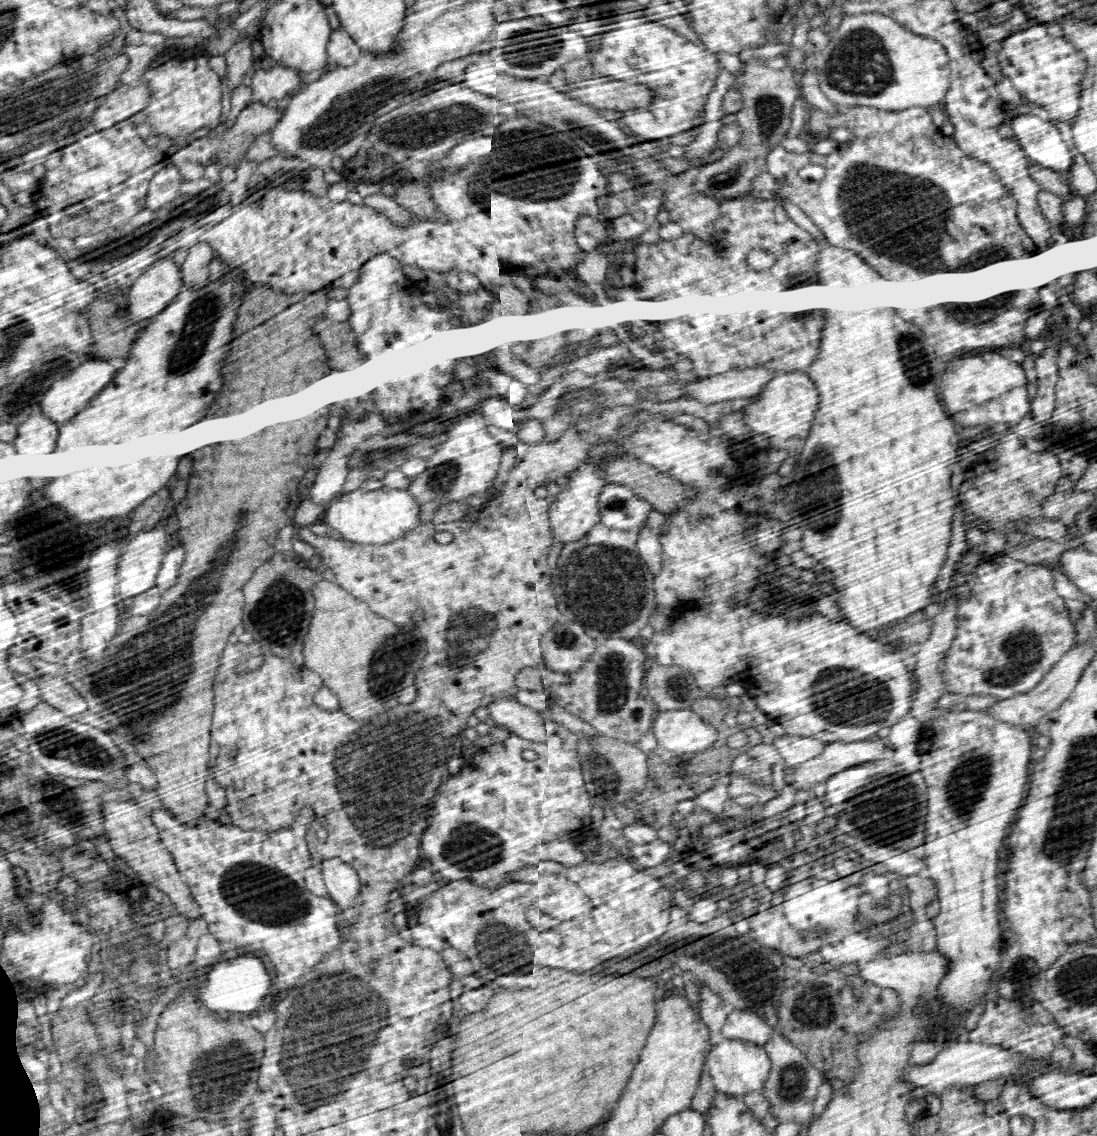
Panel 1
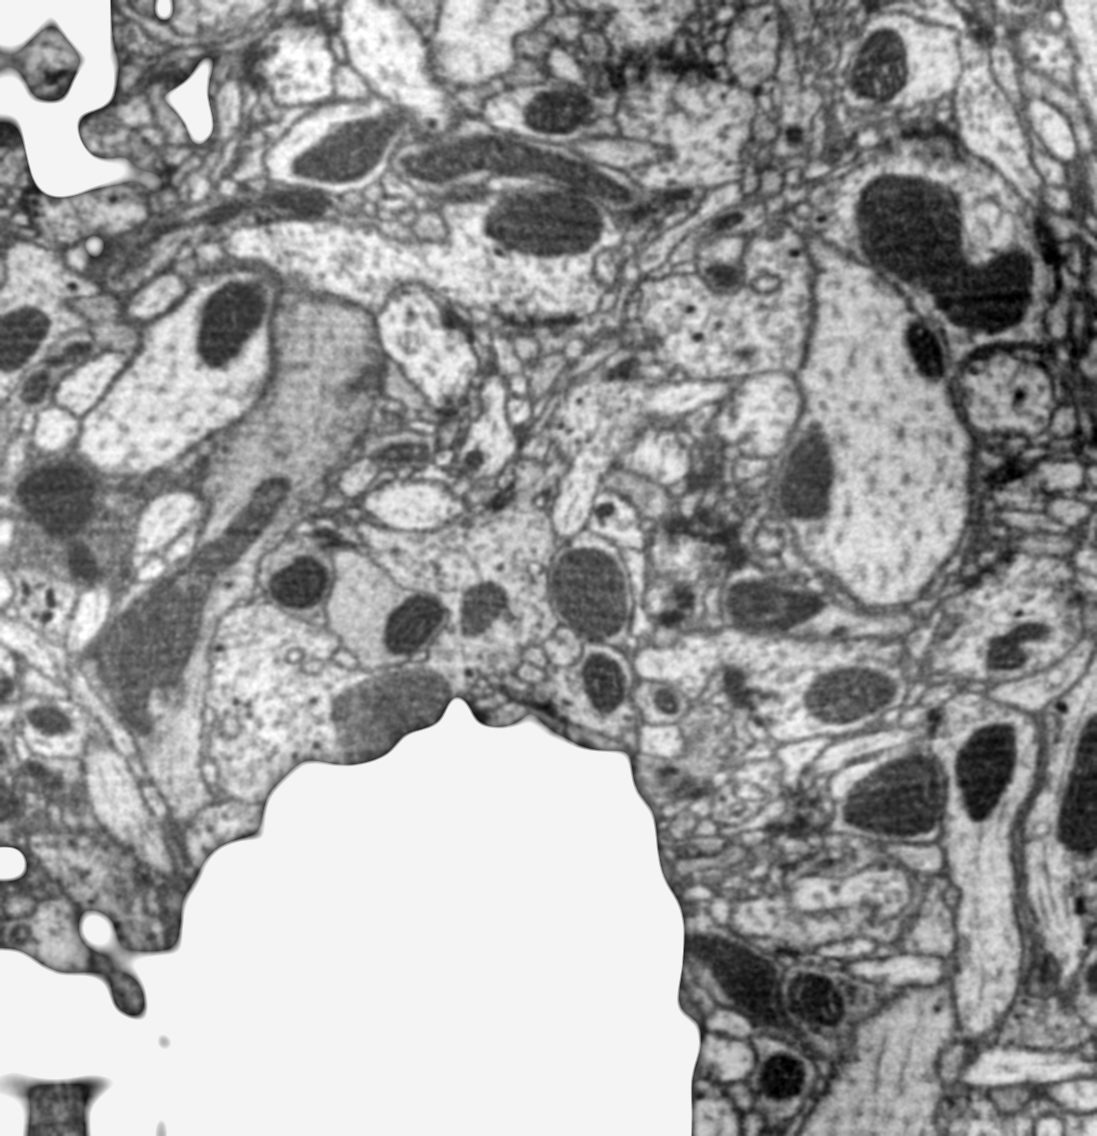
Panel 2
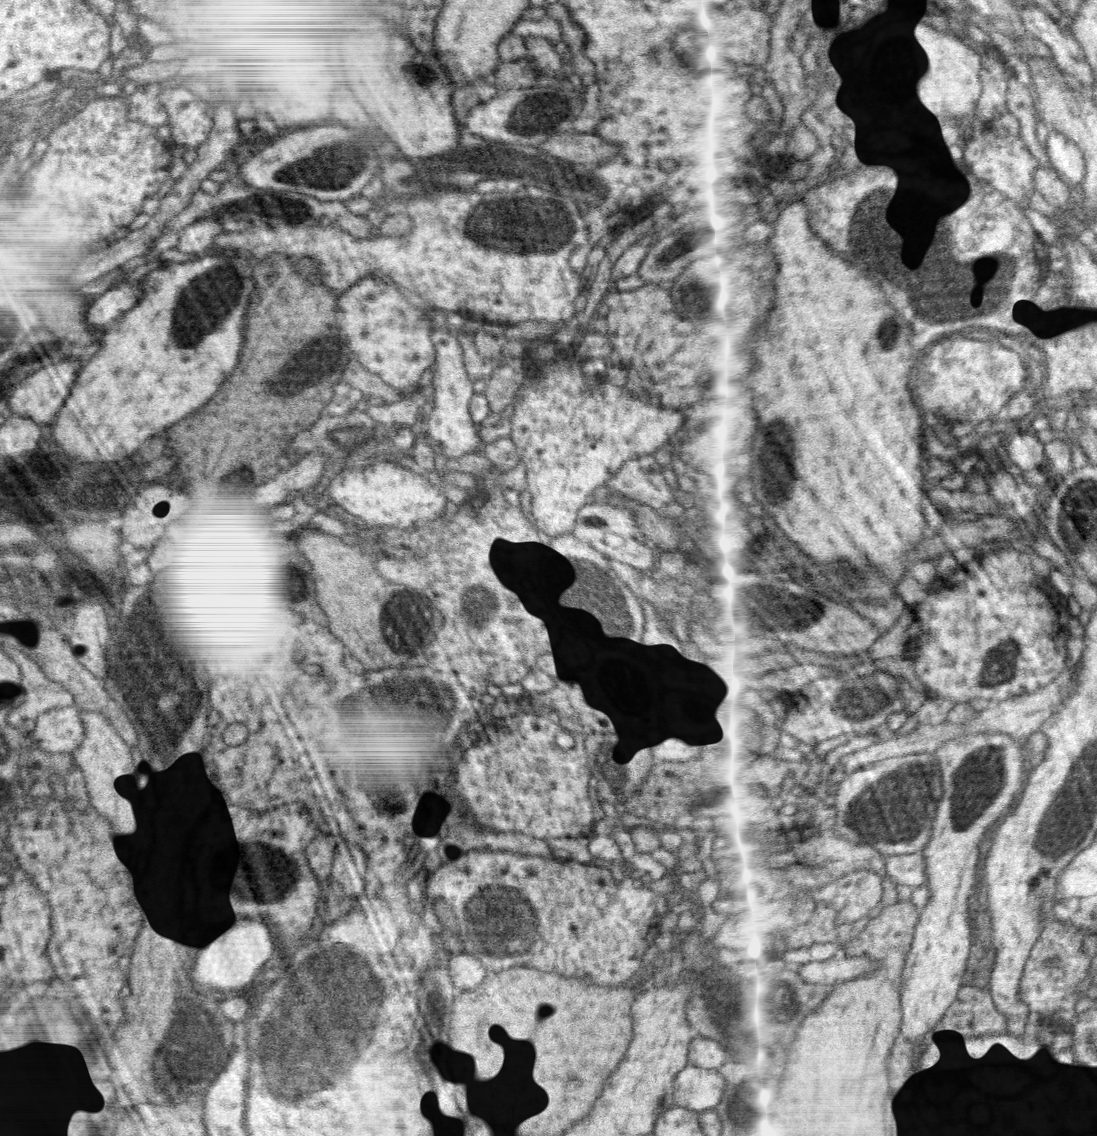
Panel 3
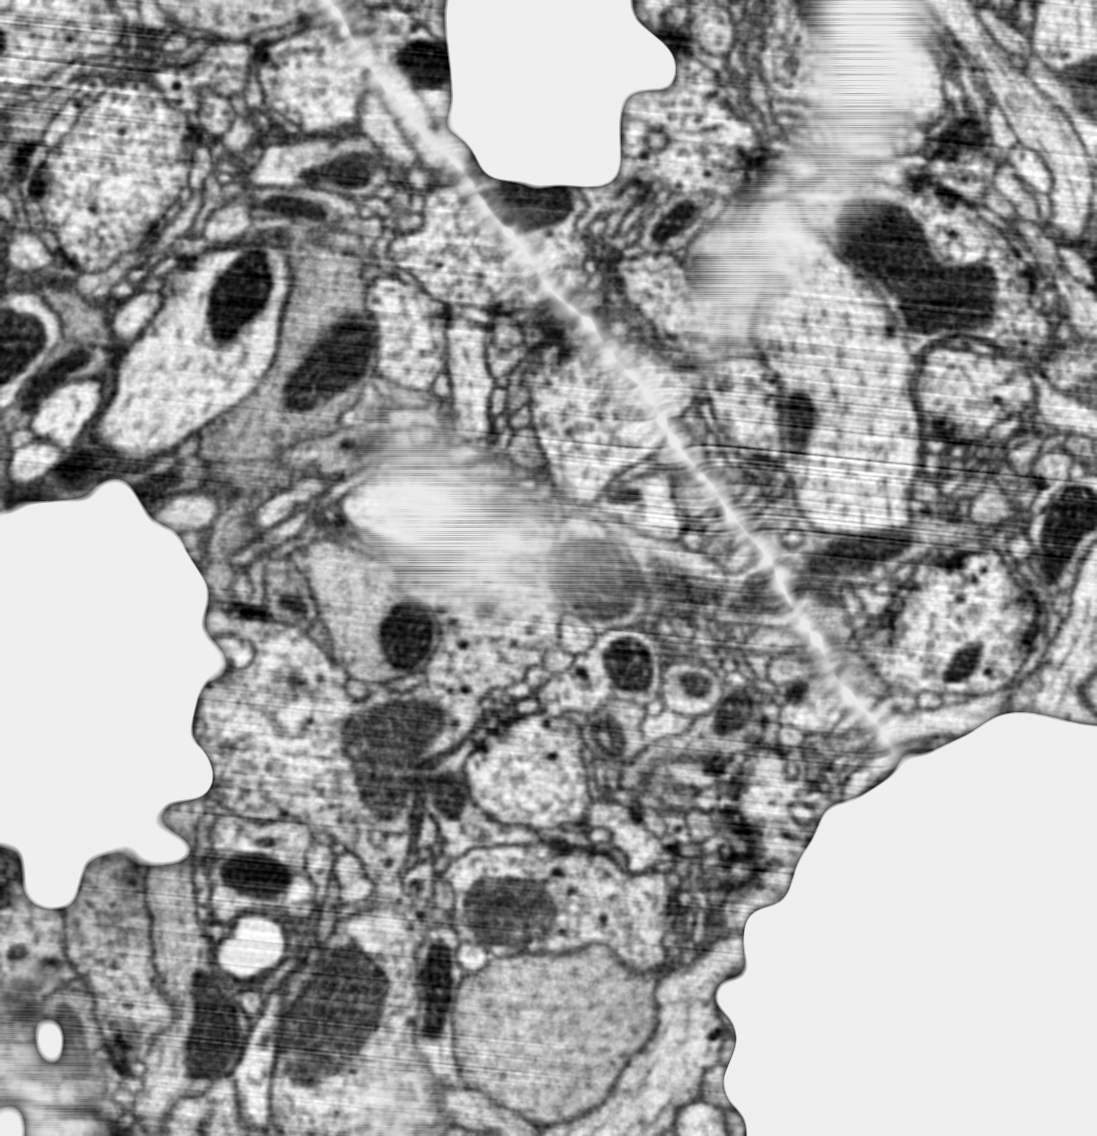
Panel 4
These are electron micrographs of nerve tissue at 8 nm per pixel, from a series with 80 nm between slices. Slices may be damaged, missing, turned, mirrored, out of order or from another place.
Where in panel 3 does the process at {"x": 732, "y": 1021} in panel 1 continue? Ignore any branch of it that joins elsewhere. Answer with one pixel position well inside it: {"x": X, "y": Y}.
{"x": 706, "y": 1053}

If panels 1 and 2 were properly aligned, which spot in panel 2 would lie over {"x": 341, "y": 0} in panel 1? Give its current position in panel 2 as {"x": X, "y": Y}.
{"x": 344, "y": 24}

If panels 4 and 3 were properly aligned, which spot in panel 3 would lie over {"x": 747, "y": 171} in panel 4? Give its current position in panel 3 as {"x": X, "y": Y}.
{"x": 766, "y": 181}

